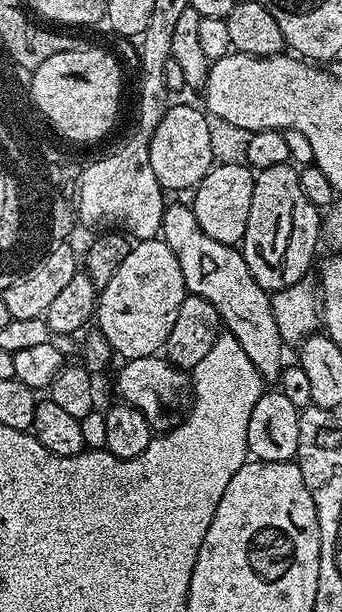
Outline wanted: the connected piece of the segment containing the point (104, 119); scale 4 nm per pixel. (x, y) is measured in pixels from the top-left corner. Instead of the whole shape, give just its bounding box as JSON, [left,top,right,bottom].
[31,47,120,142]

